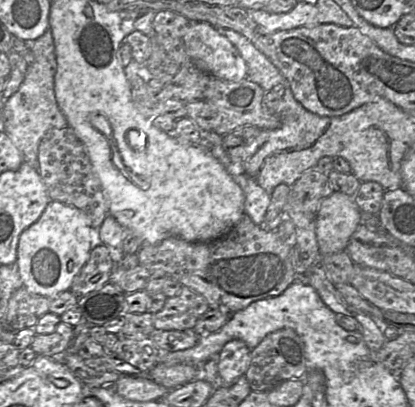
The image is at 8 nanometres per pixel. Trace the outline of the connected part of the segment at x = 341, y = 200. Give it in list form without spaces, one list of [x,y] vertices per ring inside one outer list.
[[[334,191],[325,198],[315,215],[315,232],[322,255],[346,251],[346,246],[357,227],[362,213],[353,198]]]

